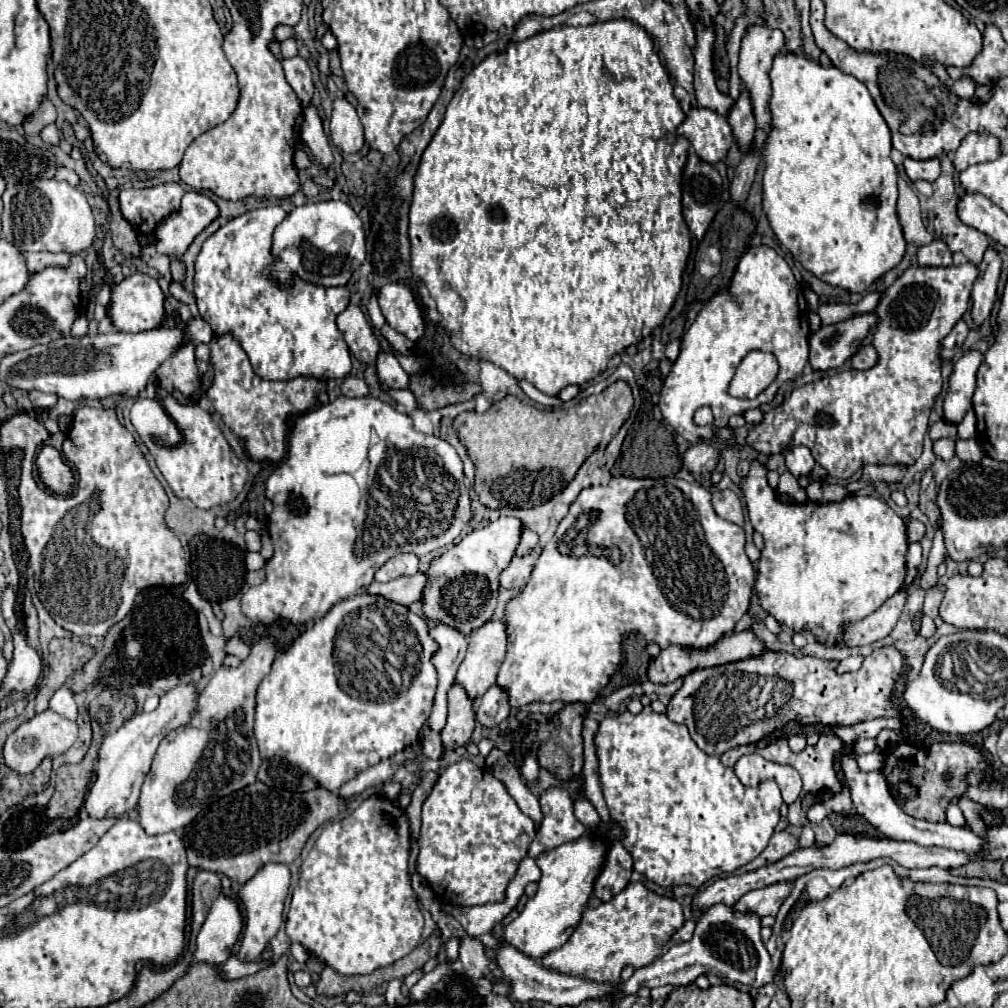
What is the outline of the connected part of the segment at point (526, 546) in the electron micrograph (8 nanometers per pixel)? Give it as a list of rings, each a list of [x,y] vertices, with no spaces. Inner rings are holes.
[[[523,529],[521,541],[519,541],[519,545],[517,545],[517,557],[519,557],[519,555],[527,555],[527,551],[531,551],[531,547],[535,547],[535,545],[539,545],[537,533],[533,533],[531,529]]]

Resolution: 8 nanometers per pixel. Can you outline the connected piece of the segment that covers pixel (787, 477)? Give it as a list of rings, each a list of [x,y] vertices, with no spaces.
[[[789,471],[780,475],[777,491],[781,494],[788,494],[798,503],[802,503],[807,500],[805,488],[800,487],[798,479],[795,479]]]

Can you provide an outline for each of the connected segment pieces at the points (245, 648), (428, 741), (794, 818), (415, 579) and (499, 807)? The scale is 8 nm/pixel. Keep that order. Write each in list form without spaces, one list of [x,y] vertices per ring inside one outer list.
[[[231,637],[231,639],[227,639],[227,643],[225,643],[225,653],[231,653],[231,655],[235,655],[235,657],[239,657],[239,659],[245,659],[245,657],[249,655],[249,645],[243,643],[243,641],[237,639],[237,637]]]
[[[423,725],[423,727],[419,729],[417,741],[421,743],[421,751],[425,753],[425,757],[431,757],[431,759],[439,759],[439,755],[443,753],[443,747],[441,747],[441,739],[439,739],[439,733],[431,731],[431,727],[429,727],[429,725]]]
[[[797,799],[793,805],[789,805],[789,815],[787,815],[789,823],[795,827],[803,827],[807,823],[807,819],[801,819],[801,799]]]
[[[415,573],[411,577],[399,577],[399,579],[393,579],[389,583],[373,581],[371,585],[365,587],[365,591],[371,593],[371,595],[381,595],[389,601],[395,601],[399,605],[409,607],[411,603],[421,599],[425,583],[427,583],[425,573]]]
[[[469,759],[449,765],[435,783],[427,801],[423,803],[423,825],[419,839],[419,859],[417,871],[423,875],[437,899],[453,905],[485,905],[501,901],[505,897],[505,887],[517,873],[523,857],[527,857],[527,847],[535,839],[535,823],[531,817],[523,815],[515,799],[509,795],[503,781],[491,775],[489,769],[475,765]]]

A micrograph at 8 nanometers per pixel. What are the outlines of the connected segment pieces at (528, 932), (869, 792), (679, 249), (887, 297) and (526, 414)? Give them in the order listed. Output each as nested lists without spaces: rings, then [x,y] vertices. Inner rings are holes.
[[[583,835],[575,843],[545,851],[537,857],[541,869],[541,881],[535,897],[531,897],[523,911],[505,927],[505,941],[531,959],[541,959],[553,949],[559,949],[575,931],[581,921],[581,913],[593,891],[593,881],[601,869],[605,857],[605,843],[591,835]]]
[[[861,739],[857,743],[853,743],[853,749],[851,753],[843,753],[837,763],[839,763],[839,771],[843,773],[843,779],[847,783],[847,787],[851,789],[851,799],[853,799],[853,807],[855,811],[865,817],[875,829],[879,829],[885,837],[889,839],[897,839],[897,841],[913,841],[913,843],[919,843],[919,845],[925,845],[925,847],[947,847],[947,849],[957,849],[957,851],[965,851],[965,853],[979,853],[983,841],[977,833],[973,833],[971,829],[963,829],[963,827],[953,827],[949,823],[929,823],[929,821],[921,821],[921,819],[915,819],[911,815],[907,815],[895,801],[893,797],[889,795],[889,785],[887,785],[887,779],[881,771],[871,771],[871,773],[865,773],[859,769],[857,765],[857,757],[863,755],[863,753],[869,753],[873,751],[877,745],[875,745],[875,739]]]
[[[615,19],[615,21],[599,21],[587,27],[553,27],[551,31],[543,31],[537,33],[521,43],[511,43],[505,51],[501,53],[491,53],[483,63],[479,63],[463,81],[461,87],[455,91],[451,103],[447,105],[445,111],[445,119],[441,123],[441,127],[437,129],[437,133],[433,135],[429,147],[425,149],[417,175],[415,175],[415,191],[413,191],[413,201],[411,201],[411,211],[409,211],[409,239],[411,239],[411,271],[415,275],[419,275],[431,297],[437,303],[437,311],[443,317],[443,327],[453,333],[453,345],[469,355],[469,357],[477,357],[477,359],[487,359],[495,365],[499,365],[501,369],[505,369],[511,377],[515,379],[525,379],[531,385],[535,385],[539,391],[543,391],[545,395],[557,395],[561,389],[565,389],[567,385],[583,385],[591,379],[595,379],[597,375],[601,375],[607,369],[607,363],[613,355],[625,351],[631,343],[637,343],[643,337],[643,325],[647,325],[650,330],[655,329],[663,323],[663,319],[667,317],[669,309],[675,303],[675,297],[682,287],[682,276],[686,268],[687,260],[691,252],[692,235],[685,225],[683,213],[681,213],[681,173],[683,167],[687,163],[687,155],[689,155],[689,143],[687,139],[677,135],[677,127],[683,123],[685,113],[681,111],[681,105],[677,101],[677,97],[673,95],[673,85],[669,79],[669,73],[665,71],[665,65],[661,63],[659,53],[655,51],[655,41],[651,39],[651,35],[647,31],[643,31],[641,25],[627,21],[627,19]]]
[[[965,263],[965,265],[957,265],[957,267],[955,267],[955,265],[951,265],[951,267],[909,267],[909,269],[883,293],[883,297],[881,297],[881,301],[879,301],[879,305],[877,305],[877,309],[875,309],[875,313],[877,313],[879,319],[881,319],[881,321],[879,321],[879,327],[875,329],[875,339],[873,339],[873,345],[875,345],[875,349],[877,349],[877,353],[879,353],[879,363],[877,363],[873,369],[869,369],[869,371],[845,369],[845,371],[841,371],[839,375],[823,377],[823,379],[819,379],[819,381],[813,381],[813,383],[807,383],[807,385],[795,389],[795,391],[791,393],[791,397],[789,397],[785,403],[781,403],[781,407],[779,407],[779,411],[785,415],[785,419],[779,423],[777,431],[775,431],[773,435],[767,435],[767,413],[765,413],[765,415],[763,415],[763,421],[761,421],[759,425],[755,425],[753,429],[749,429],[749,433],[747,433],[747,445],[753,445],[753,449],[755,449],[757,453],[763,453],[763,455],[779,455],[779,453],[785,453],[785,451],[791,449],[791,447],[803,445],[803,447],[807,447],[807,449],[811,451],[813,459],[827,471],[827,475],[829,475],[829,477],[835,477],[835,479],[851,479],[857,469],[861,469],[861,467],[865,467],[865,465],[869,465],[869,463],[905,463],[905,465],[913,465],[913,463],[919,459],[921,451],[923,451],[923,437],[925,437],[925,433],[927,433],[929,413],[931,413],[933,401],[935,401],[935,397],[941,393],[941,385],[943,385],[943,379],[941,379],[941,359],[939,359],[941,339],[951,331],[951,327],[953,327],[953,325],[963,317],[963,313],[969,309],[969,293],[971,293],[971,289],[973,289],[973,283],[975,283],[977,275],[979,275],[979,269],[977,269],[977,265],[973,265],[973,263]]]
[[[615,381],[599,395],[561,409],[541,411],[519,397],[507,395],[485,413],[469,411],[457,415],[457,435],[477,467],[475,491],[479,501],[489,509],[531,509],[553,499],[573,481],[593,451],[609,445],[629,419],[631,409],[631,387],[625,381]]]

